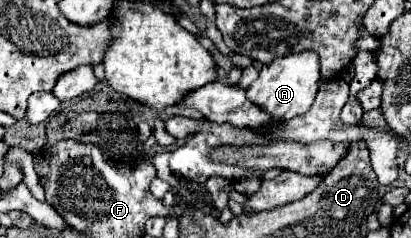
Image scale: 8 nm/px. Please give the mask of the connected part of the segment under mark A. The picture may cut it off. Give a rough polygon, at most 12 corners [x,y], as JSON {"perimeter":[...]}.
{"perimeter":[[315,52],[261,66],[247,98],[275,118],[305,114],[319,90]]}

